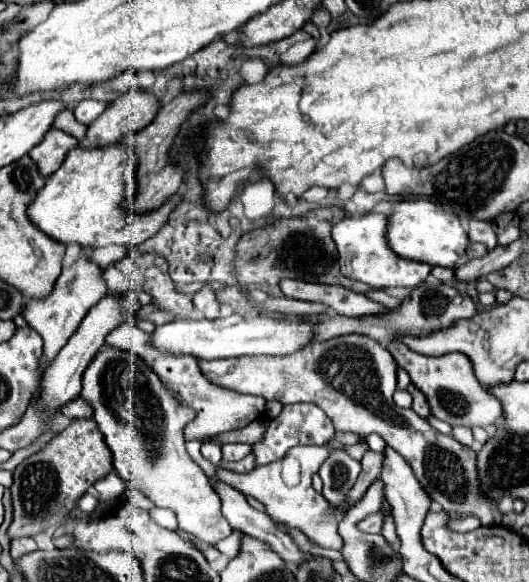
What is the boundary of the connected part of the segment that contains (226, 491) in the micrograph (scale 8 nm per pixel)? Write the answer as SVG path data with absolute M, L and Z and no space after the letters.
M216 483L214 487L218 489L218 495L222 499L222 515L232 525L232 529L262 539L272 547L272 551L282 555L284 561L290 561L294 565L302 563L302 559L316 559L316 555L302 551L288 533L274 527L266 513L260 513L254 507L250 507L240 491L226 483Z

